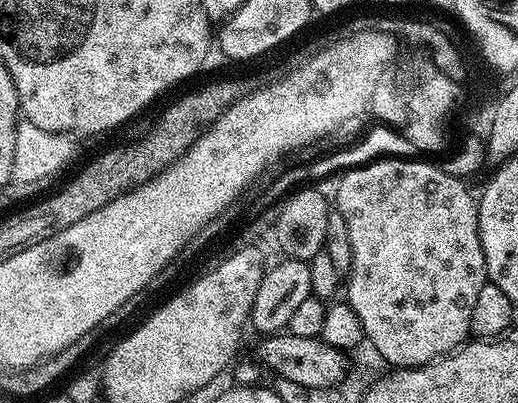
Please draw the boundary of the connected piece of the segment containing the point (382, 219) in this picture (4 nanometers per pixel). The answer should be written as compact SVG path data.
M381 157L365 163L362 167L353 167L345 170L339 176L340 184L334 195L335 210L346 217L346 229L350 229L350 249L352 250L352 269L346 275L346 302L354 309L358 321L364 327L364 334L373 338L375 354L392 363L393 368L421 367L433 363L436 359L443 359L445 355L457 350L469 338L470 317L474 309L474 301L478 297L478 289L482 289L486 282L484 269L484 254L480 248L478 237L478 206L474 195L468 192L468 183L465 180L446 173L443 166L432 163L419 163L416 159L405 157Z

